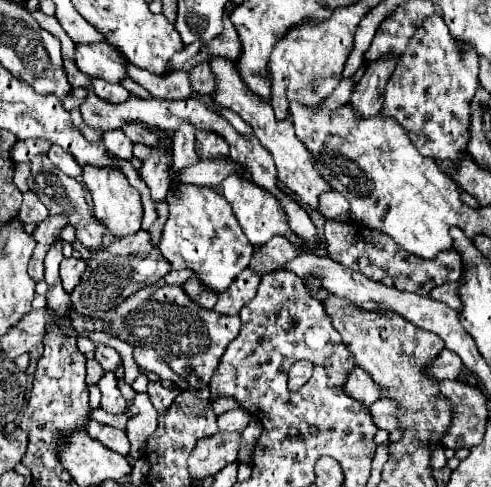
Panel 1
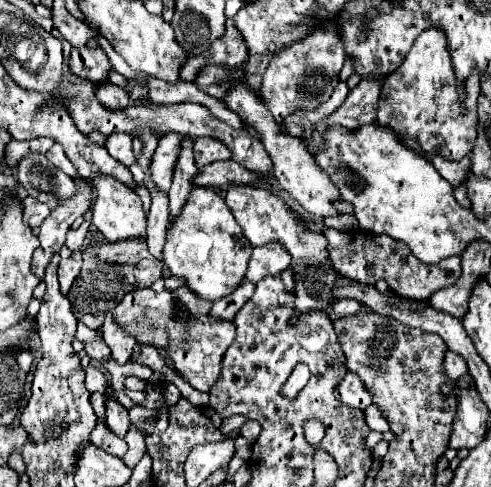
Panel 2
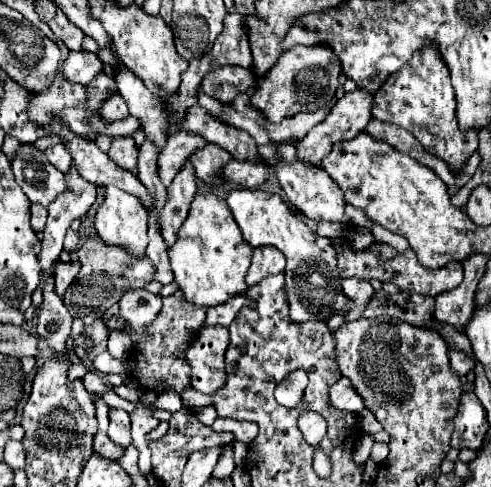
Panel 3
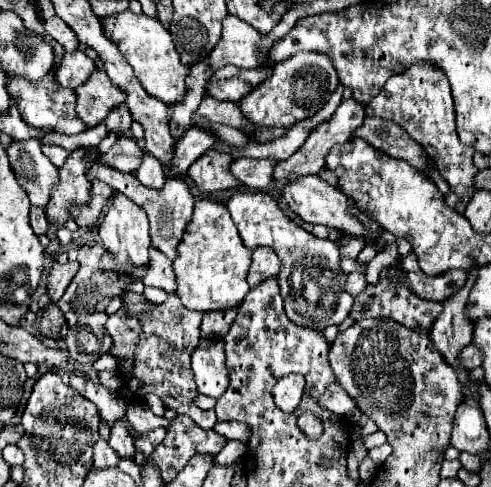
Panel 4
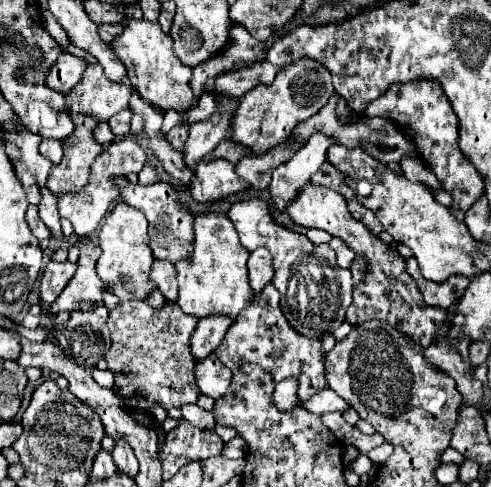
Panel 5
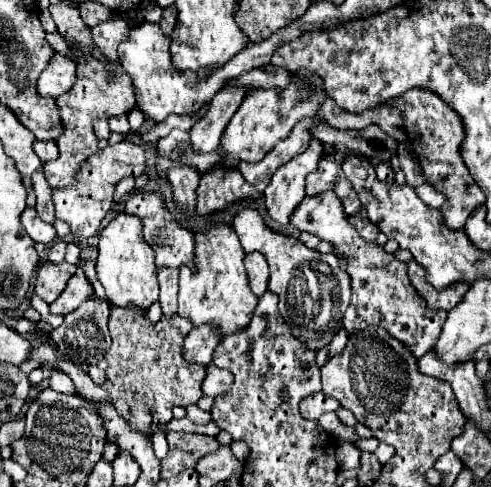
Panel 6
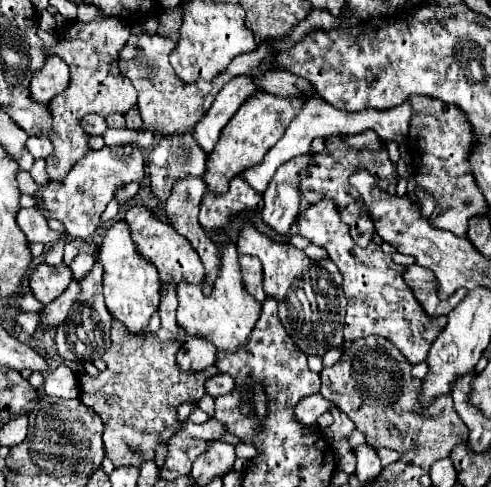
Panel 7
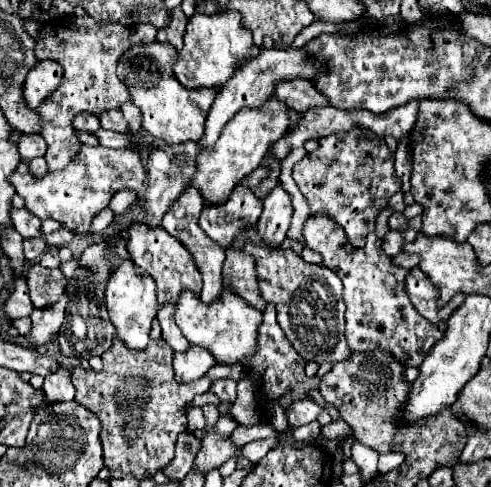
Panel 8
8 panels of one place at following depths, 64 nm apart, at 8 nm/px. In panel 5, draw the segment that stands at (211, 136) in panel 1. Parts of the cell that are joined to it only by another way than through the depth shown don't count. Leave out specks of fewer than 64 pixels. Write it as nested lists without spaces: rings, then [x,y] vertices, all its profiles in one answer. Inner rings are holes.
[[[224,158],[200,160],[192,176],[192,196],[196,202],[212,202],[248,188],[248,182],[234,174],[234,164]]]

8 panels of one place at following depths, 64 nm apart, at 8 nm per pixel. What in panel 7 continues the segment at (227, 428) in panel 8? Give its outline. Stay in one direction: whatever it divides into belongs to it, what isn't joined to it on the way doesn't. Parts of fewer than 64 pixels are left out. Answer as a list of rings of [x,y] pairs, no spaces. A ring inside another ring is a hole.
[[[210,418],[208,422],[204,422],[204,424],[192,424],[190,420],[186,420],[186,422],[182,422],[182,426],[180,426],[180,430],[182,432],[186,432],[186,434],[190,434],[190,436],[196,436],[196,438],[204,438],[204,440],[218,440],[224,432],[226,432],[226,426],[224,424],[220,424],[218,420],[214,420],[214,418]]]

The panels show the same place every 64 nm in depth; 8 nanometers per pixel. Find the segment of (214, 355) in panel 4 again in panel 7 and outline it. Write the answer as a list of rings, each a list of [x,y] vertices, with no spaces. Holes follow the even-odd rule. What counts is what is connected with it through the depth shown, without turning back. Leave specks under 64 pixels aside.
[[[220,372],[220,374],[212,376],[212,380],[206,380],[204,386],[206,386],[206,394],[210,394],[212,398],[218,398],[218,396],[222,396],[222,394],[232,392],[232,388],[234,388],[234,378]]]

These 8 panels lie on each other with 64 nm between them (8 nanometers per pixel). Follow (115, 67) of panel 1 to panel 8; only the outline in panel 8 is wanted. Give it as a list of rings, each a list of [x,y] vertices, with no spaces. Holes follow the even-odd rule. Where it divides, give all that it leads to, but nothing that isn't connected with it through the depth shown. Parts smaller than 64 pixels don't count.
[[[40,60],[26,76],[24,82],[24,100],[30,108],[38,108],[52,88],[58,88],[62,76],[60,64],[54,64],[54,60]]]

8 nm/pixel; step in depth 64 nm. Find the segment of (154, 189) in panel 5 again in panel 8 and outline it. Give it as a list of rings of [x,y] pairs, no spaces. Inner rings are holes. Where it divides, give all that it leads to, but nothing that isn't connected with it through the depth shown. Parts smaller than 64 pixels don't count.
[[[130,222],[128,228],[128,250],[132,254],[132,260],[136,264],[136,272],[144,274],[148,272],[154,280],[156,280],[156,288],[158,288],[158,302],[168,304],[168,302],[178,302],[178,296],[182,290],[192,290],[196,294],[200,294],[200,270],[196,268],[196,262],[192,260],[192,254],[182,248],[182,244],[178,244],[176,238],[172,238],[168,232],[164,232],[164,228],[148,228],[148,224],[140,224]]]

